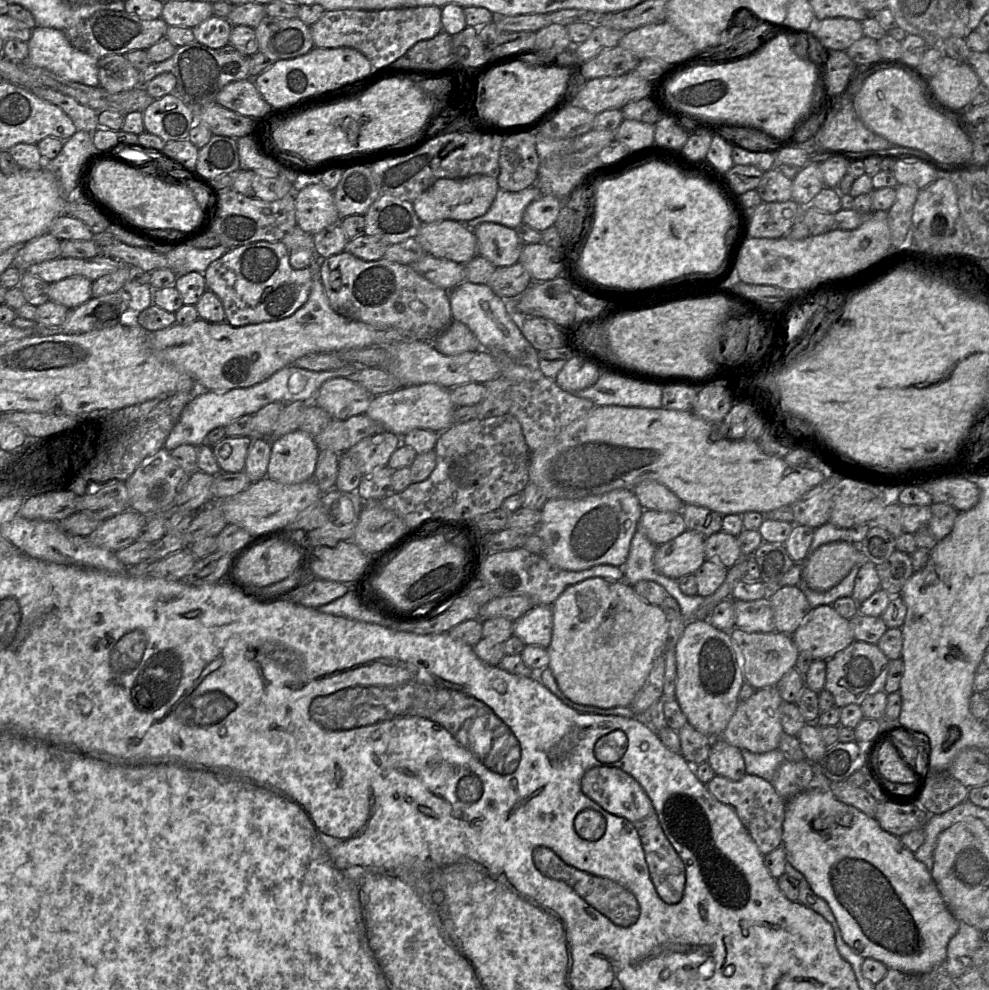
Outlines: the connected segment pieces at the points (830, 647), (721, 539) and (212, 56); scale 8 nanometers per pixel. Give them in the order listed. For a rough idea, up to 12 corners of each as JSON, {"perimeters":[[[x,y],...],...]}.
{"perimeters":[[[812,607],[792,634],[798,651],[830,659],[855,640],[850,620]],[[737,536],[705,540],[705,559],[730,568],[742,558]],[[194,40],[140,72],[139,86],[161,73],[191,109],[215,104],[227,84],[250,76],[249,56],[231,44]]]}

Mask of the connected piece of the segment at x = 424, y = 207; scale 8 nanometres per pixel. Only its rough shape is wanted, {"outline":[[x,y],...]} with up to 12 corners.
{"outline":[[440,178],[412,202],[422,223],[488,211],[497,178]]}

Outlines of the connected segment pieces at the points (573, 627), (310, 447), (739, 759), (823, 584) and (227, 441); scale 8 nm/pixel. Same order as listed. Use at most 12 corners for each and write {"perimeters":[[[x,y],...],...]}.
{"perimeters":[[[626,581],[554,601],[547,648],[579,704],[629,706],[669,621]],[[296,429],[271,439],[266,476],[314,477],[319,448]],[[711,739],[707,761],[716,775],[746,774],[742,750]],[[830,542],[802,562],[815,591],[838,584],[867,561],[857,544]],[[225,436],[212,451],[220,470],[244,470],[252,440]]]}

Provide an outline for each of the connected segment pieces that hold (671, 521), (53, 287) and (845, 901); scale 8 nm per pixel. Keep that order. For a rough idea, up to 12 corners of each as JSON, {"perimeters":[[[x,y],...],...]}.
{"perimeters":[[[645,509],[639,527],[656,545],[687,530],[681,512]],[[72,276],[50,284],[50,300],[69,309],[93,297],[93,281]],[[807,788],[786,860],[888,969],[947,959],[959,920],[874,817]]]}

